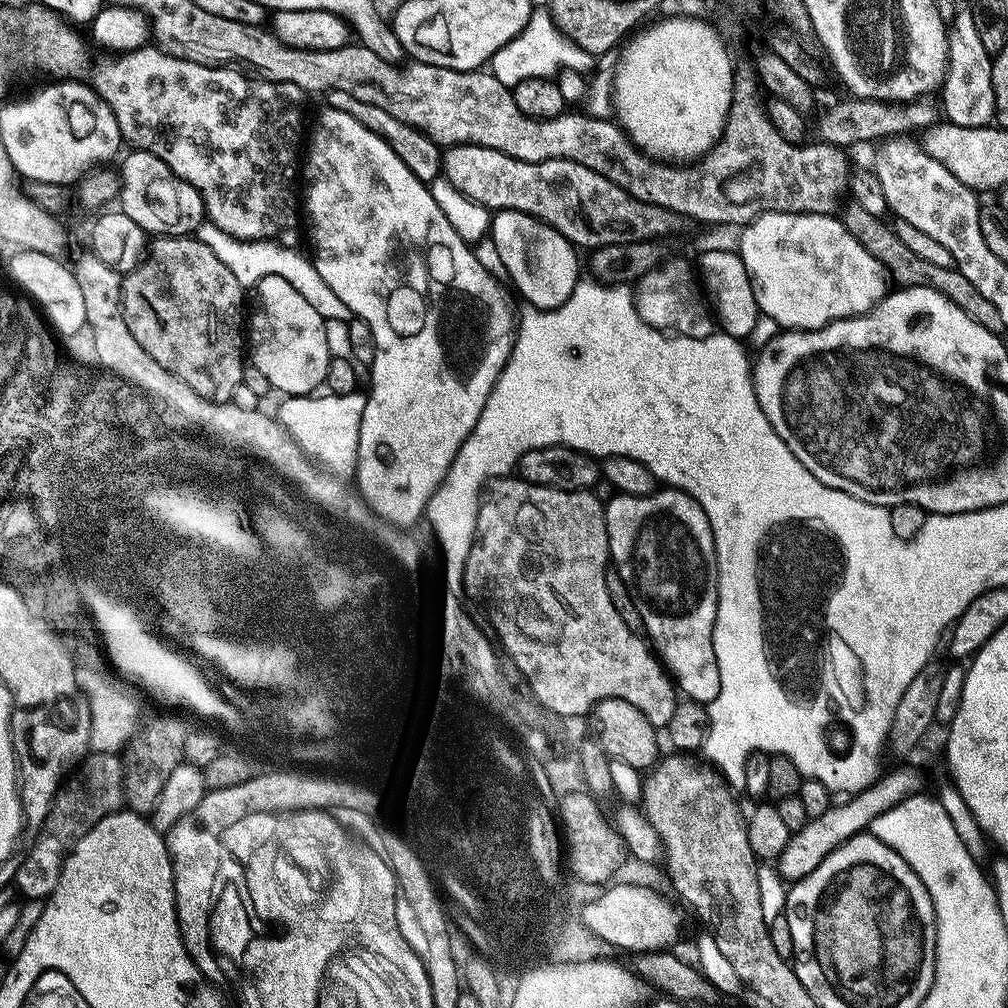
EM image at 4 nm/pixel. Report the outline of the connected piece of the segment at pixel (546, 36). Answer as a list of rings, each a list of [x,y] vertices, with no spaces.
[[[533,7],[522,31],[492,55],[490,71],[494,78],[498,78],[498,82],[502,82],[507,88],[513,88],[523,80],[552,78],[563,70],[588,74],[592,64],[594,58],[589,52],[560,33],[547,7]]]

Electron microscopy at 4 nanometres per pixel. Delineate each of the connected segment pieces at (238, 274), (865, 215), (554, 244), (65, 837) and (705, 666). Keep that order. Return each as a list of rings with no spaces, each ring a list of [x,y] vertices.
[[[211,222],[199,224],[194,235],[197,240],[210,246],[210,250],[214,250],[214,255],[229,268],[230,274],[234,274],[234,278],[238,278],[240,284],[255,286],[262,278],[271,276],[286,278],[286,282],[290,282],[290,286],[294,286],[294,290],[298,290],[298,294],[302,294],[302,298],[306,298],[306,302],[310,302],[310,306],[318,314],[322,314],[324,320],[342,319],[348,322],[353,319],[350,306],[346,306],[346,302],[342,302],[342,298],[338,298],[338,294],[334,294],[334,290],[330,290],[330,286],[326,286],[326,282],[322,282],[322,274],[318,274],[311,259],[307,255],[303,256],[302,253],[280,244],[284,242],[239,240],[237,236],[231,236],[226,230],[222,230],[217,224]]]
[[[849,201],[844,213],[841,213],[840,219],[847,228],[847,232],[854,235],[858,242],[865,246],[866,250],[880,262],[885,268],[887,275],[899,287],[929,287],[935,289],[936,292],[943,297],[952,301],[958,309],[967,314],[968,317],[978,322],[980,326],[984,326],[991,333],[1001,335],[1005,331],[1006,325],[999,317],[997,310],[986,298],[982,298],[977,290],[966,276],[962,275],[954,266],[942,267],[936,266],[932,262],[926,262],[924,258],[918,258],[916,254],[900,238],[898,238],[895,229],[890,225],[886,225],[886,220],[881,216],[866,211],[863,206],[856,202]]]
[[[502,210],[492,217],[491,240],[501,266],[508,271],[525,305],[550,312],[563,306],[566,298],[574,294],[574,286],[582,279],[580,260],[576,257],[578,249],[549,224],[518,210]]]
[[[91,751],[69,775],[67,782],[57,789],[43,825],[35,835],[37,836],[35,844],[31,846],[14,874],[17,888],[26,897],[47,899],[54,886],[58,884],[65,858],[76,842],[102,817],[123,807],[125,771],[123,761],[117,753]]]
[[[671,486],[653,490],[646,496],[626,496],[616,494],[604,505],[604,517],[606,518],[606,534],[608,535],[608,554],[611,567],[620,575],[622,582],[630,590],[634,602],[638,606],[638,614],[642,614],[644,632],[650,641],[651,647],[658,653],[665,669],[670,673],[677,689],[687,699],[695,700],[697,704],[707,706],[720,693],[720,671],[718,670],[718,658],[714,658],[714,626],[716,625],[716,607],[718,606],[718,576],[716,575],[716,547],[714,546],[714,534],[702,506],[692,496],[687,496],[679,488]]]

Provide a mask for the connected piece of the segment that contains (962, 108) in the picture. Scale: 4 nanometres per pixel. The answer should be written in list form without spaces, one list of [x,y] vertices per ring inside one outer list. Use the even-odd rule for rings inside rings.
[[[957,7],[948,30],[948,73],[938,92],[942,105],[942,116],[949,124],[986,128],[993,123],[996,115],[994,106],[994,78],[992,77],[993,56],[982,47],[974,27],[971,7]]]

